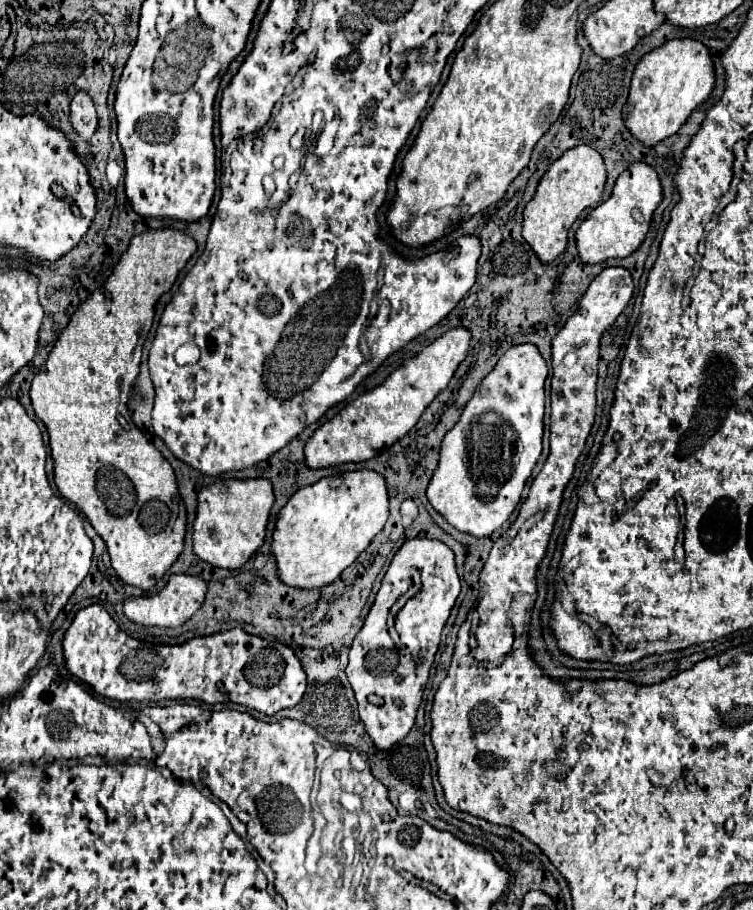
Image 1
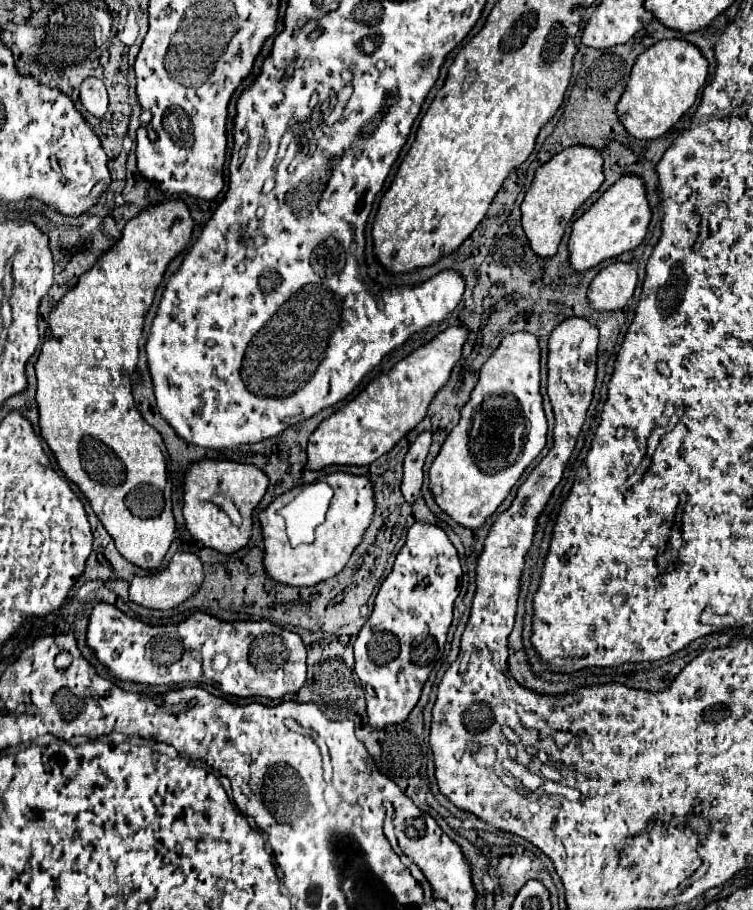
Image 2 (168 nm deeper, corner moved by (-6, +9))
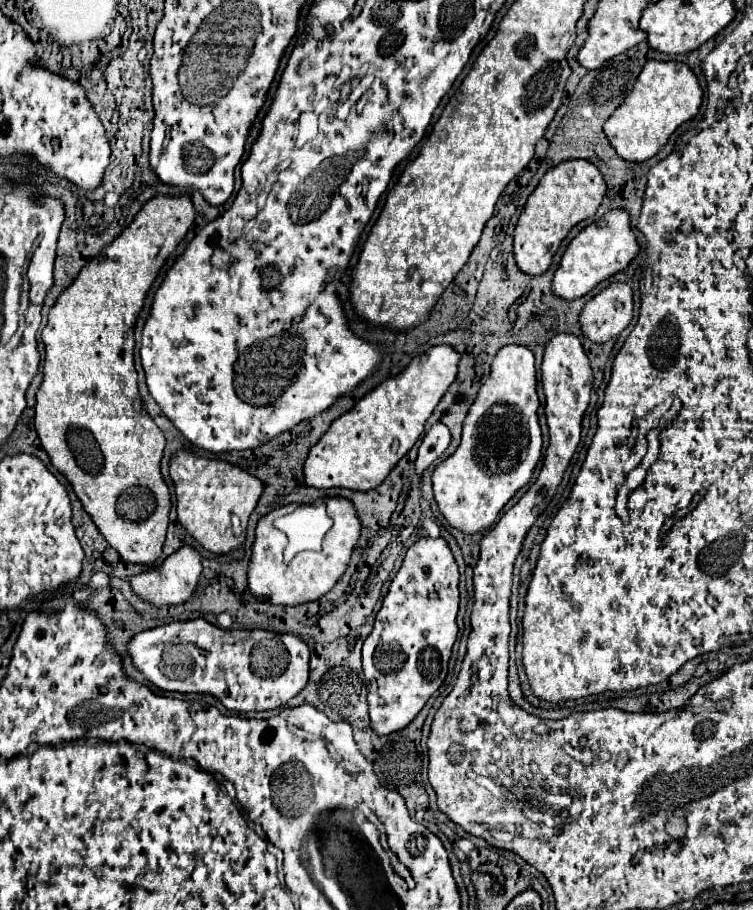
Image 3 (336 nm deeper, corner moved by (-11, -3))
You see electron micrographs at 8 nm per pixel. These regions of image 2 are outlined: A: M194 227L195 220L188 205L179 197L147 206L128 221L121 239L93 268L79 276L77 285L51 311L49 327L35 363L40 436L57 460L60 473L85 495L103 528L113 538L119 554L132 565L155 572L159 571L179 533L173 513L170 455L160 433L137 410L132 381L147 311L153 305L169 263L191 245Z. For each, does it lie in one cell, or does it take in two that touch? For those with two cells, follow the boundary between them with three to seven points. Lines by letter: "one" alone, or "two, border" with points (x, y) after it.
A: one

